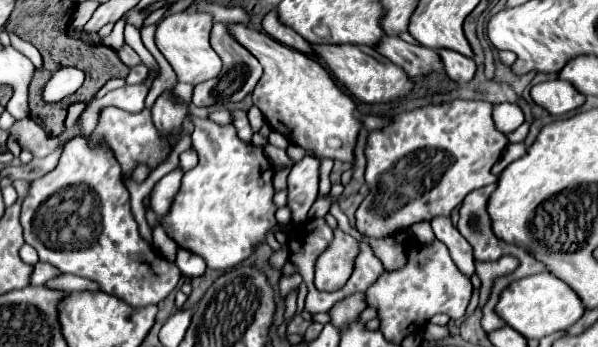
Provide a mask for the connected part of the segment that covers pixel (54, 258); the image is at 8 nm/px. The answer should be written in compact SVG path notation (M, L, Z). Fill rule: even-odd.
M74 137L66 143L60 161L54 171L46 173L44 177L38 177L30 183L28 193L22 201L22 213L20 223L24 227L24 241L32 245L38 251L40 261L54 265L62 273L80 275L86 279L92 279L100 283L102 291L120 297L132 307L144 307L152 303L160 303L178 283L180 271L174 263L168 263L164 257L158 257L154 249L150 249L148 243L140 239L138 225L130 213L130 193L122 183L120 165L114 159L112 151L100 145L96 151L88 147L86 139ZM68 185L88 185L100 203L100 213L96 213L96 219L88 223L88 229L94 237L88 237L88 243L68 243L68 247L46 247L32 229L32 219L38 207L54 195L58 189L64 189Z

